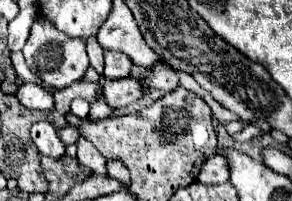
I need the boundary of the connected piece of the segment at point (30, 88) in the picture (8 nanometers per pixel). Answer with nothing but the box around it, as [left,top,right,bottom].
[16,82,54,110]

